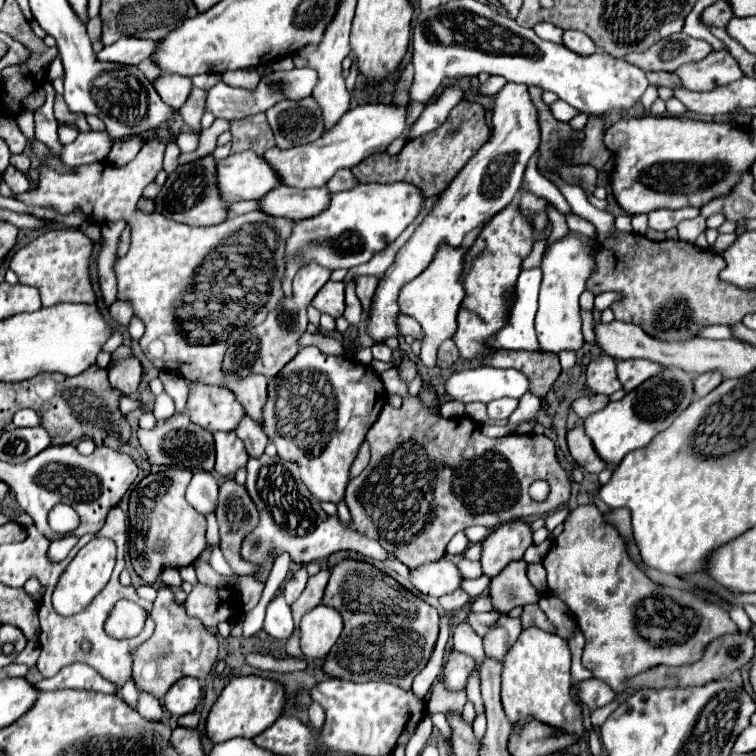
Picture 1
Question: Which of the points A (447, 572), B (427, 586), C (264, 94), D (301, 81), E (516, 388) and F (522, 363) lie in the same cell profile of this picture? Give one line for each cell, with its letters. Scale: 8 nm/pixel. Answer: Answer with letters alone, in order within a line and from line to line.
A B
C D
E
F

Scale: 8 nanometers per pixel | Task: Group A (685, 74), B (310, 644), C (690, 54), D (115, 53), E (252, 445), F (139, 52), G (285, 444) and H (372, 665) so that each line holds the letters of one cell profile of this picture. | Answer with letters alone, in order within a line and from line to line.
A
B
C
D F
E
G
H

